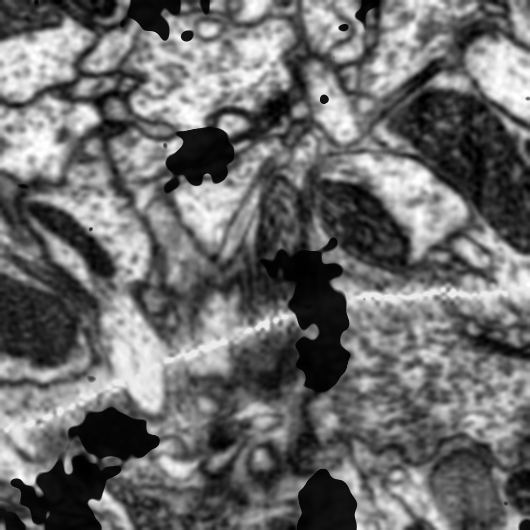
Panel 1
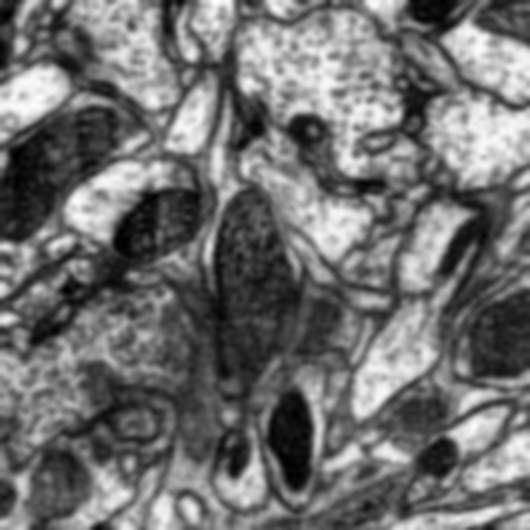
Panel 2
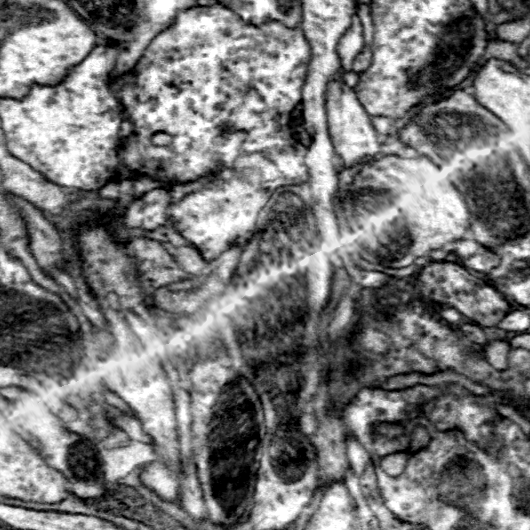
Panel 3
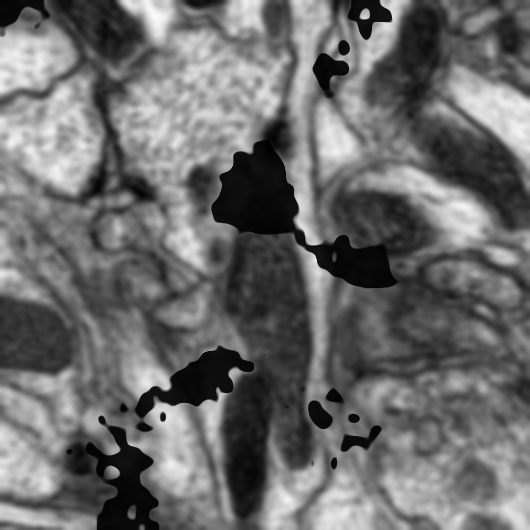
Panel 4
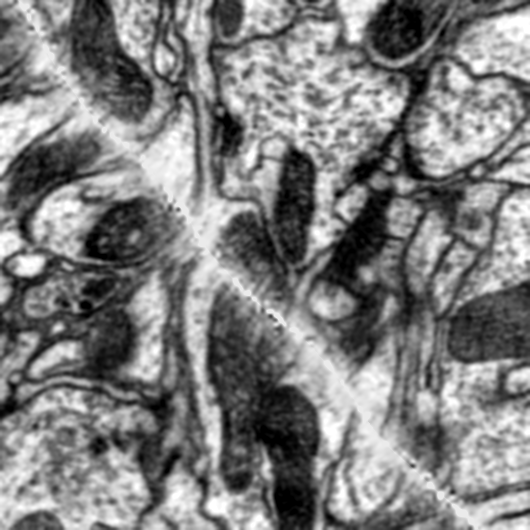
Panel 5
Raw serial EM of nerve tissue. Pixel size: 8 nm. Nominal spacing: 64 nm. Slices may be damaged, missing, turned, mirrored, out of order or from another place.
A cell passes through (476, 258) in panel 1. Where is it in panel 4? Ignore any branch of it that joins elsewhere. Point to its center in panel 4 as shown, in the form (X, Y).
(499, 255)

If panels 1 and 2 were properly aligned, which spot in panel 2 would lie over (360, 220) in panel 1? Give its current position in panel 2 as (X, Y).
(166, 221)

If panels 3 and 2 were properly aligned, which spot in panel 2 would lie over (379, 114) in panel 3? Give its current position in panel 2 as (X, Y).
(158, 118)

